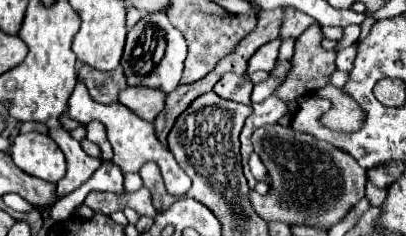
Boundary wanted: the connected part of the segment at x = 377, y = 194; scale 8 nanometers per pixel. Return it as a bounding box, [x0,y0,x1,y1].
[367,180,385,206]

